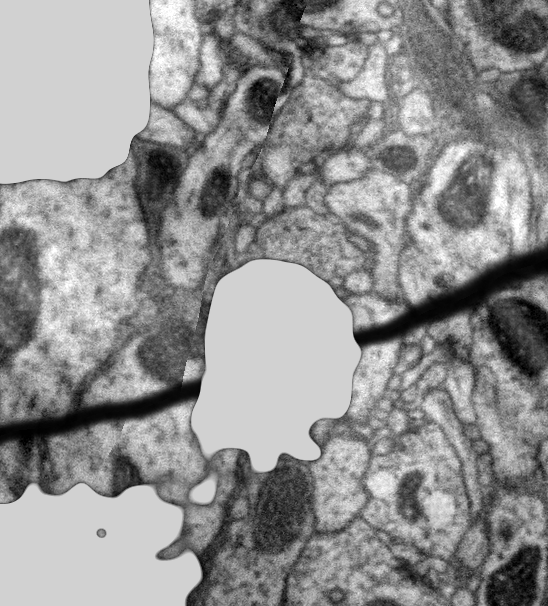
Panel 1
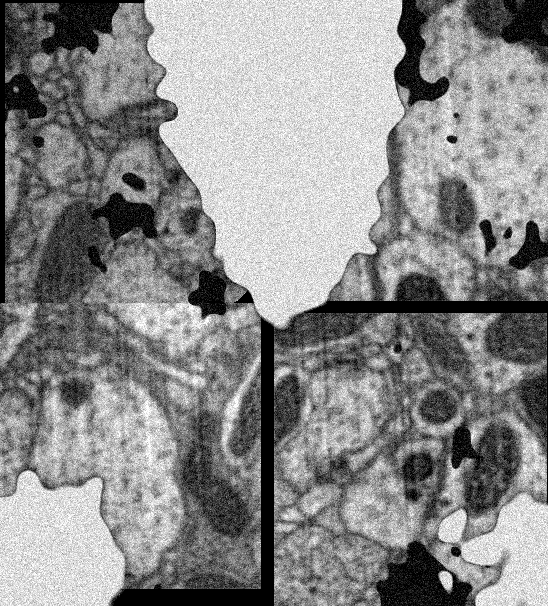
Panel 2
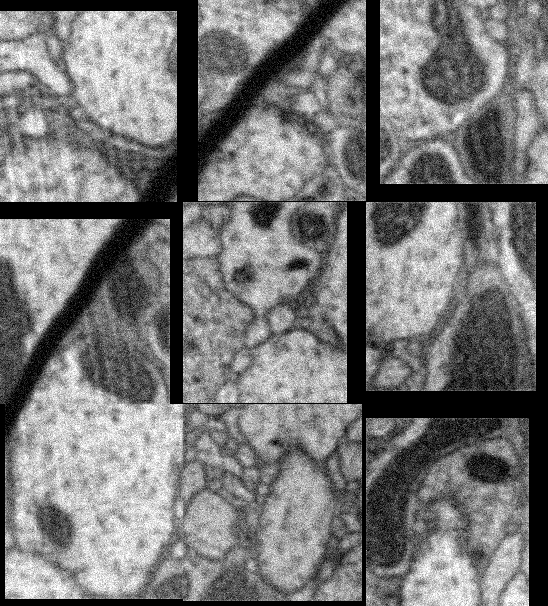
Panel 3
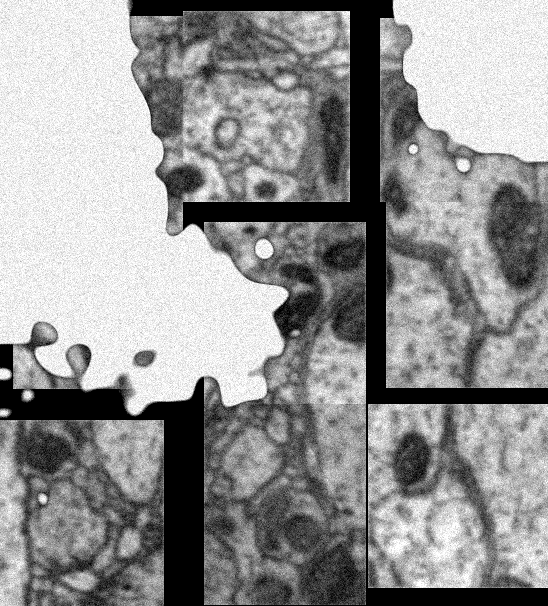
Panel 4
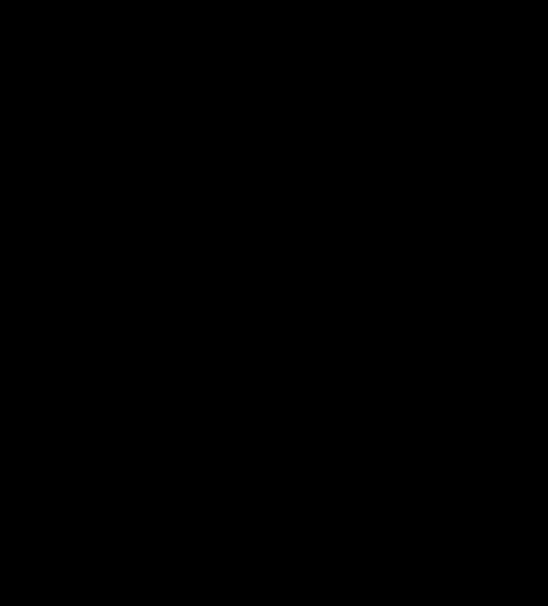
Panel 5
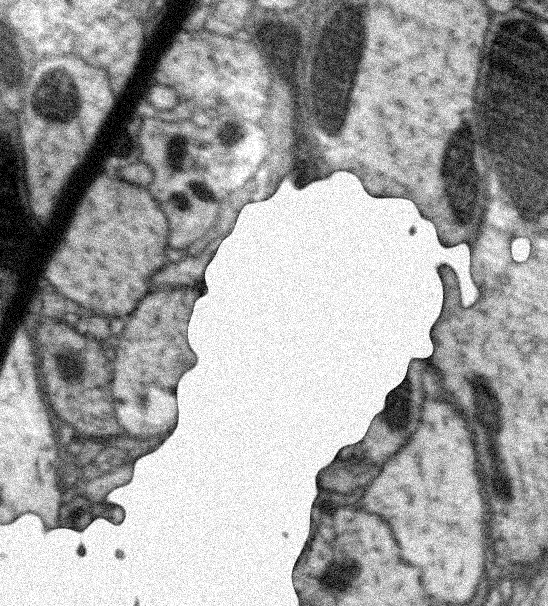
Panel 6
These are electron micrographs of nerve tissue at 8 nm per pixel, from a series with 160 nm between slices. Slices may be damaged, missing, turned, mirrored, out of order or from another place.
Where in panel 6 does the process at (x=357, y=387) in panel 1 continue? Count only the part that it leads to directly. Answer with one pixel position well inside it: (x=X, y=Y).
(x=96, y=256)

